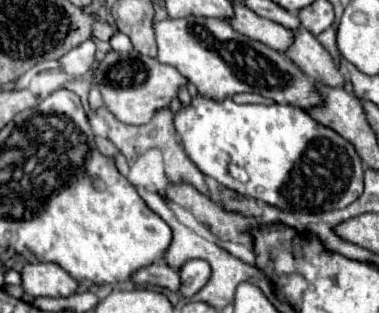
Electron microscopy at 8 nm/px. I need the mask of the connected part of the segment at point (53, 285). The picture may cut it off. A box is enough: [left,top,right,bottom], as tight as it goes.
[21,263,77,297]

